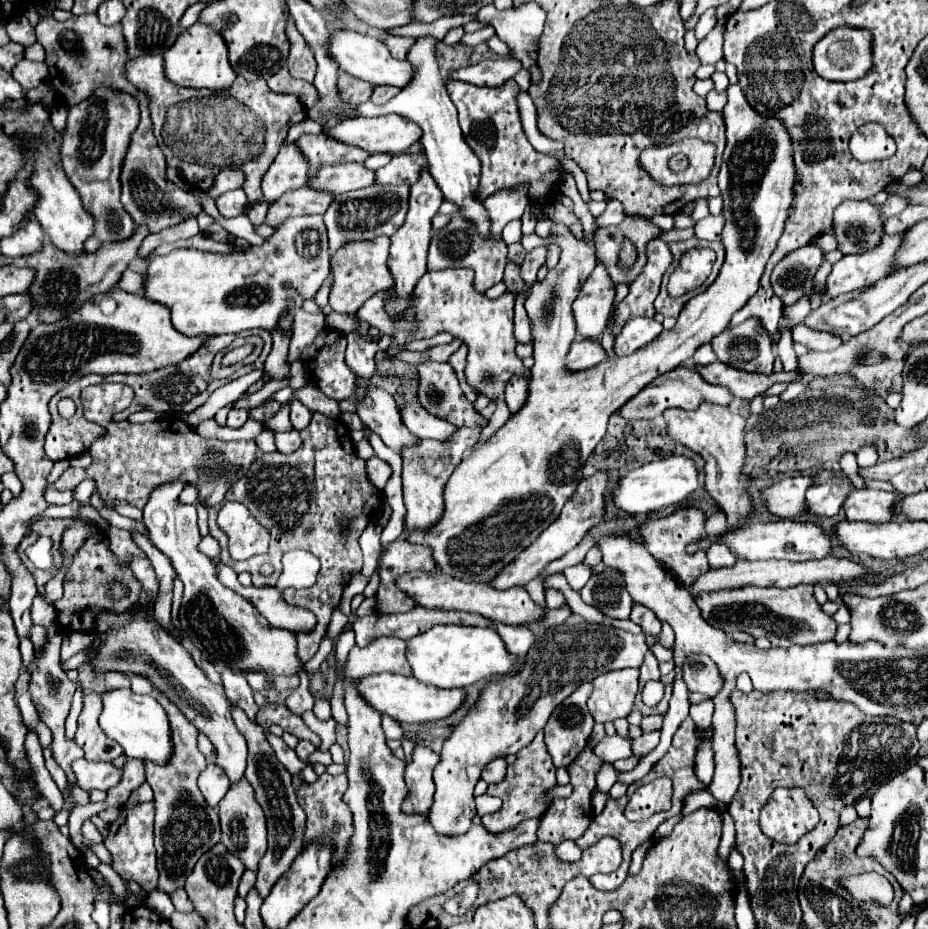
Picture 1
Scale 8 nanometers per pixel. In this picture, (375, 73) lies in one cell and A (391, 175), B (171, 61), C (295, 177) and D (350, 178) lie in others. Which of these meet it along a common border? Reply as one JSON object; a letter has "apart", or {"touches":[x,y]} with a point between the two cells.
{"A":"apart","B":"apart","C":"apart","D":"apart"}

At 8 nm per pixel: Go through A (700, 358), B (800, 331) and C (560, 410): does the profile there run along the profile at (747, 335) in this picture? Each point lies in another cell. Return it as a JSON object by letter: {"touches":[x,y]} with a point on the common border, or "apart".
{"A":{"touches":[713,351]},"B":"apart","C":{"touches":[718,333]}}

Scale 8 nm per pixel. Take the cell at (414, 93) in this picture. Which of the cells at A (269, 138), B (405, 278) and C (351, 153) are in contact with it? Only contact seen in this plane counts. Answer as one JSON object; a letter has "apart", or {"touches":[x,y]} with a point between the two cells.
{"A":"apart","B":{"touches":[436,184]},"C":"apart"}

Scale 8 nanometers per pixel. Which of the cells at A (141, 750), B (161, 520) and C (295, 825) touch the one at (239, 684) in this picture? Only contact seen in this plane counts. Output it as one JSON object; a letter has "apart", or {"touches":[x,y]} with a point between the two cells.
{"A":"apart","B":{"touches":[233,671]},"C":{"touches":[245,713]}}

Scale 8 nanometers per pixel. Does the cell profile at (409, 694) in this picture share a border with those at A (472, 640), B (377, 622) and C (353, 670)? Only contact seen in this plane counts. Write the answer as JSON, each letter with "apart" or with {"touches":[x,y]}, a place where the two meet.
{"A":{"touches":[436,686]},"B":"apart","C":{"touches":[383,672]}}

